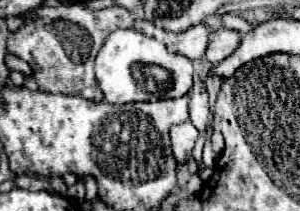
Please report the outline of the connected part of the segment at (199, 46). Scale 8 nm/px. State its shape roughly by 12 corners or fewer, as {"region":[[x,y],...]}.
{"region":[[135,19],[133,29],[165,43],[169,51],[187,59],[205,55],[207,35],[203,23],[185,33],[167,32],[145,19]]}

